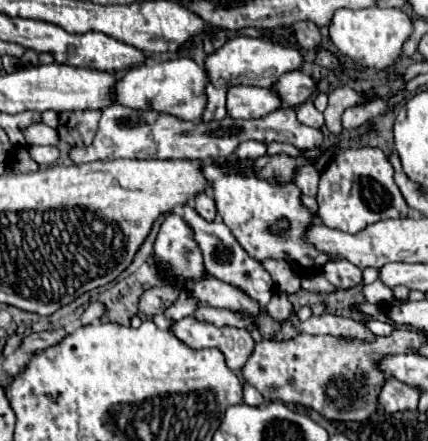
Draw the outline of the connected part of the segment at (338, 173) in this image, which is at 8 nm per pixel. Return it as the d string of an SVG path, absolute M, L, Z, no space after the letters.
M357 147L339 151L329 161L319 181L317 203L321 205L321 221L327 227L345 233L357 233L365 229L369 223L407 217L409 207L393 177L395 177L393 165L389 163L389 157L381 149Z

